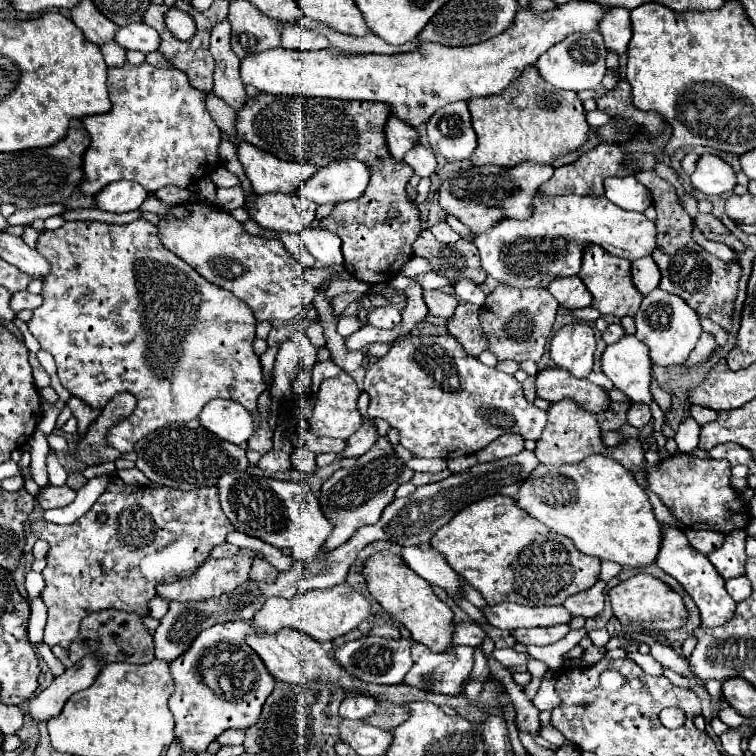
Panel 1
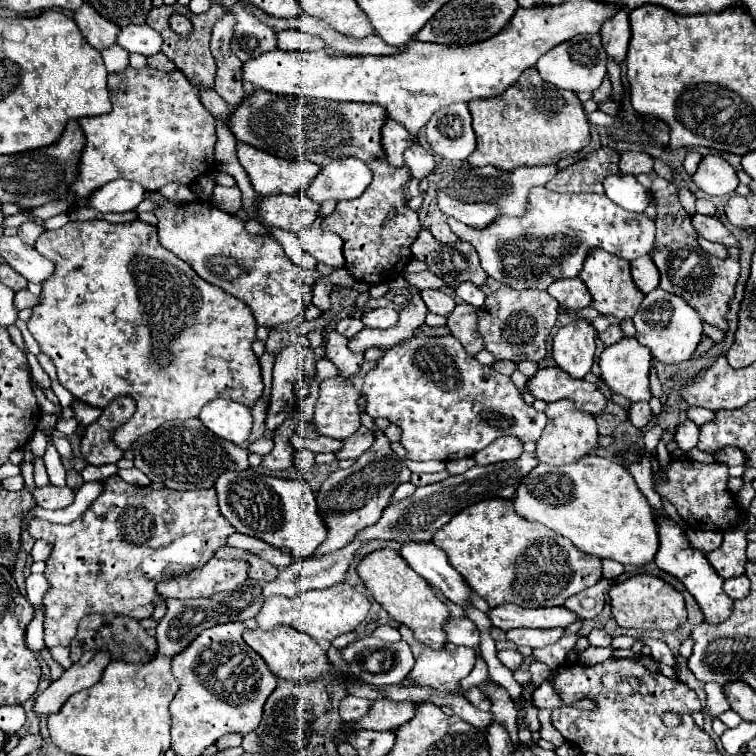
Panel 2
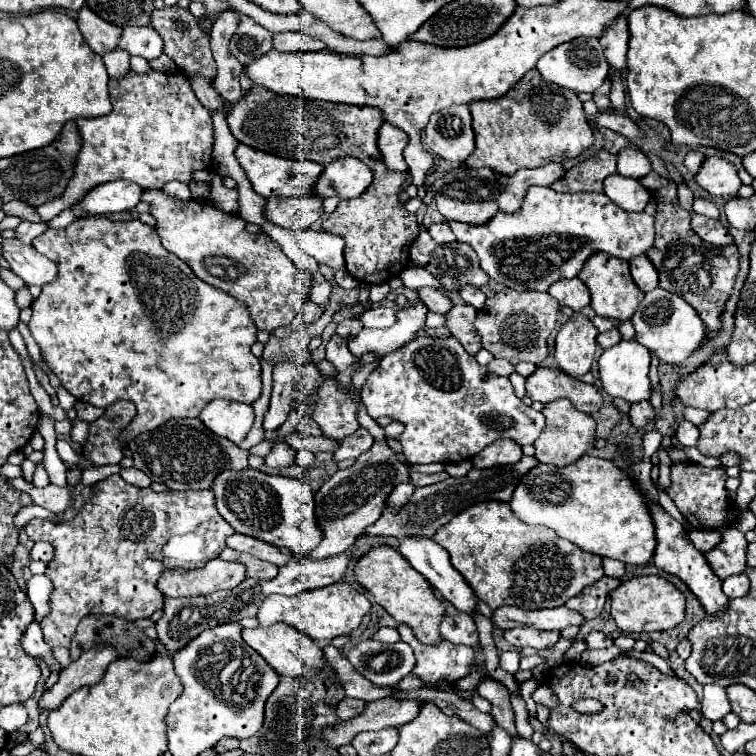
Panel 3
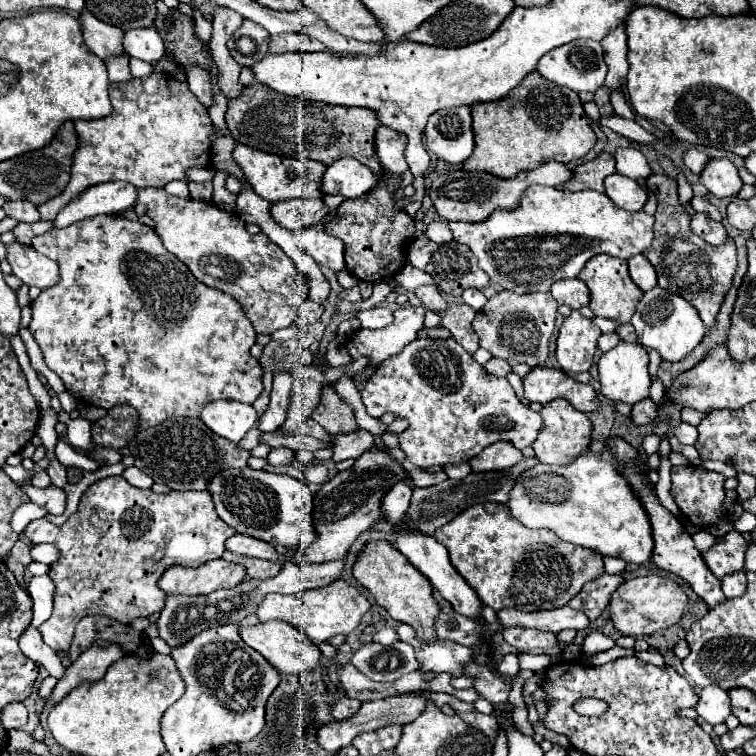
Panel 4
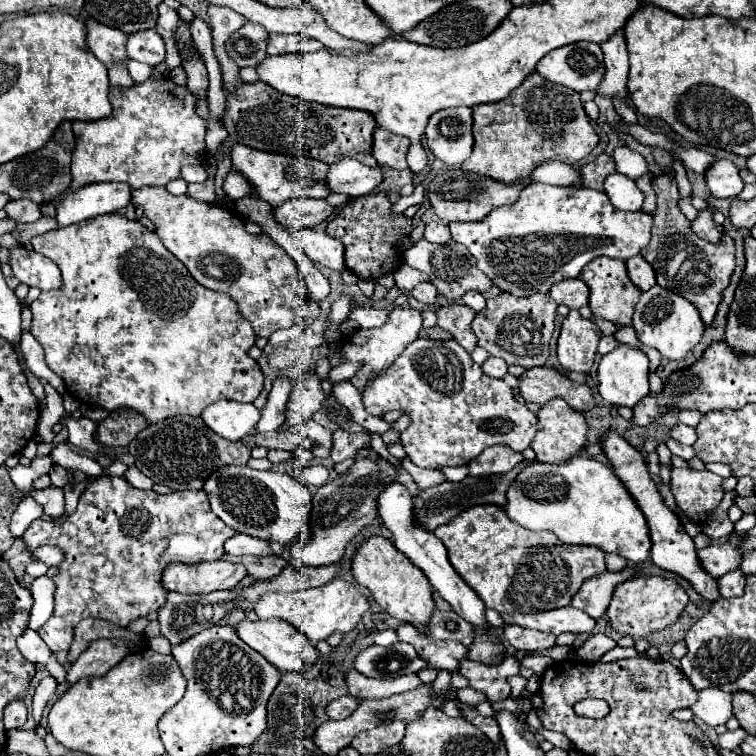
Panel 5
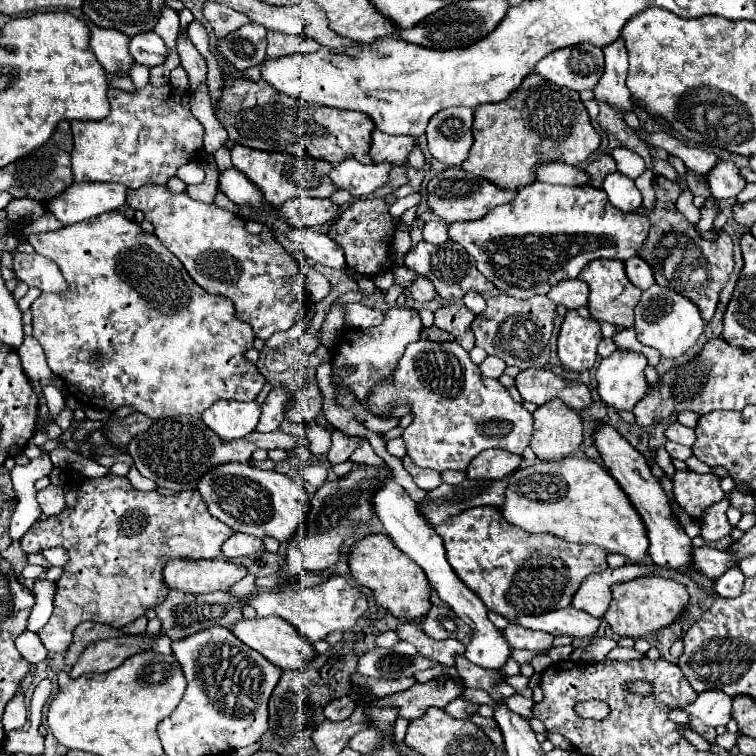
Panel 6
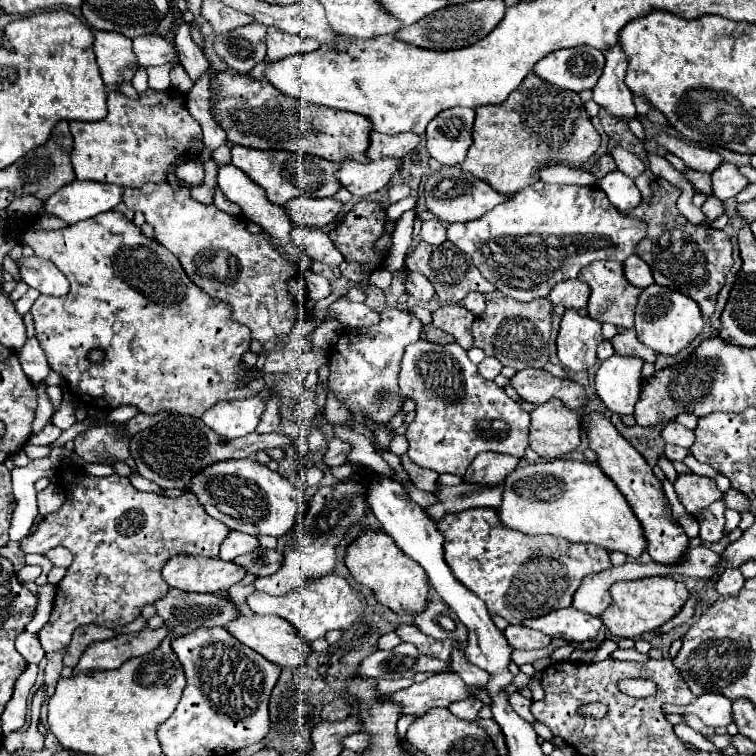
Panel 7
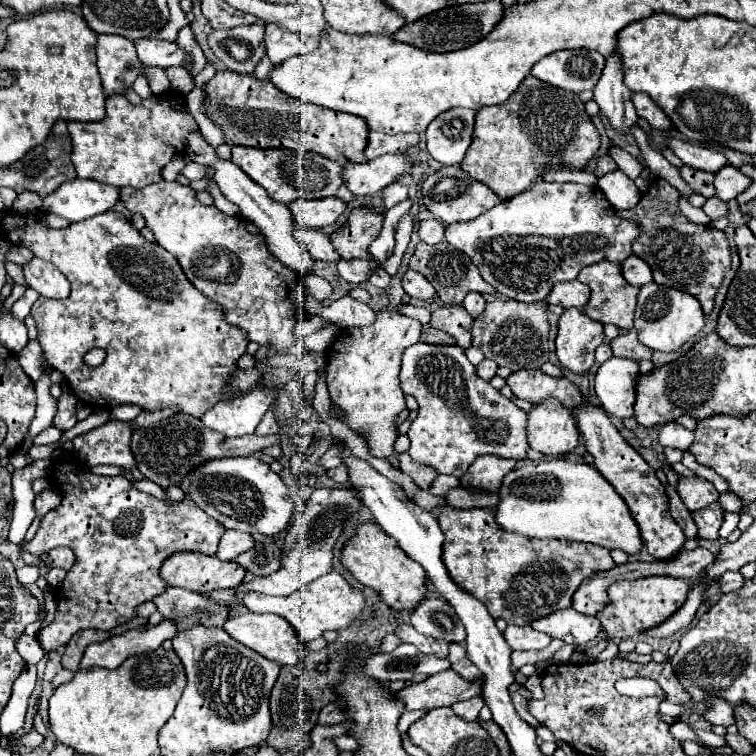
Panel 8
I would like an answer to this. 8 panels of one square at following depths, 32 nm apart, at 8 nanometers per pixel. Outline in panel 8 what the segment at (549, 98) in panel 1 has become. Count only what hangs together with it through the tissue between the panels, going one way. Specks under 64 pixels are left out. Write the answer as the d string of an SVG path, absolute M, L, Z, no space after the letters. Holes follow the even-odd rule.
M528 76L508 102L500 106L484 106L476 112L472 144L460 166L474 180L488 184L500 200L510 200L528 190L536 178L542 178L544 168L584 170L598 146L600 134L586 114L578 94Z

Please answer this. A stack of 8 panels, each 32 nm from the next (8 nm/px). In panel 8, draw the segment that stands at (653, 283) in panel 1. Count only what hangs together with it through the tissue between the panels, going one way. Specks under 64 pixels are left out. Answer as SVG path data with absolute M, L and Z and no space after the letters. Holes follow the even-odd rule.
M634 254L628 260L624 260L624 264L622 264L622 276L632 286L642 286L642 284L652 282L652 270L650 270L650 266L644 260L640 260L638 256L634 256Z

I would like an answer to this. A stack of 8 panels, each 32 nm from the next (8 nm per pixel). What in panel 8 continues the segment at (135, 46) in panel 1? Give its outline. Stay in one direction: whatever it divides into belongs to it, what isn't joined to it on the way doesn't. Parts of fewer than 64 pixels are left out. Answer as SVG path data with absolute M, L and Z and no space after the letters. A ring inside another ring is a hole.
M156 38L136 40L136 52L142 66L188 66L188 54L176 42L164 42Z

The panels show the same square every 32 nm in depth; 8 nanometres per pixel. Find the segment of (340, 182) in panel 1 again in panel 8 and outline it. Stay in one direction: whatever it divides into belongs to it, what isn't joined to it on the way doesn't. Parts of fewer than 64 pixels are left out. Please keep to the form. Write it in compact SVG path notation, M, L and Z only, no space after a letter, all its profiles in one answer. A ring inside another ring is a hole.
M388 154L364 164L346 162L342 178L356 196L370 196L396 182L400 176L410 174L412 166L414 162L406 154Z

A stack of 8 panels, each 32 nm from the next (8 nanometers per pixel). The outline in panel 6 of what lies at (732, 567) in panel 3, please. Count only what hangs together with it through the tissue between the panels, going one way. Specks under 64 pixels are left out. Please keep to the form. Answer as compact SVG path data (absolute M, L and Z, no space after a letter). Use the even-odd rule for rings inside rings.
M710 546L692 550L690 570L698 572L702 576L710 576L714 580L714 578L722 576L730 566L732 566L732 556L728 550L716 550Z

